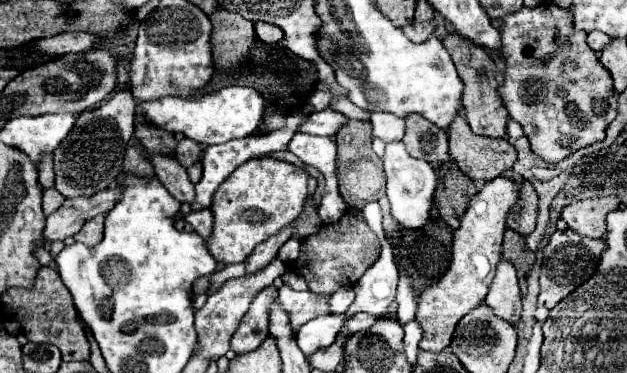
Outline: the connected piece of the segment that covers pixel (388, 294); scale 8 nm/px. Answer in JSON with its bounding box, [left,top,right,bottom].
[340,239,398,332]

